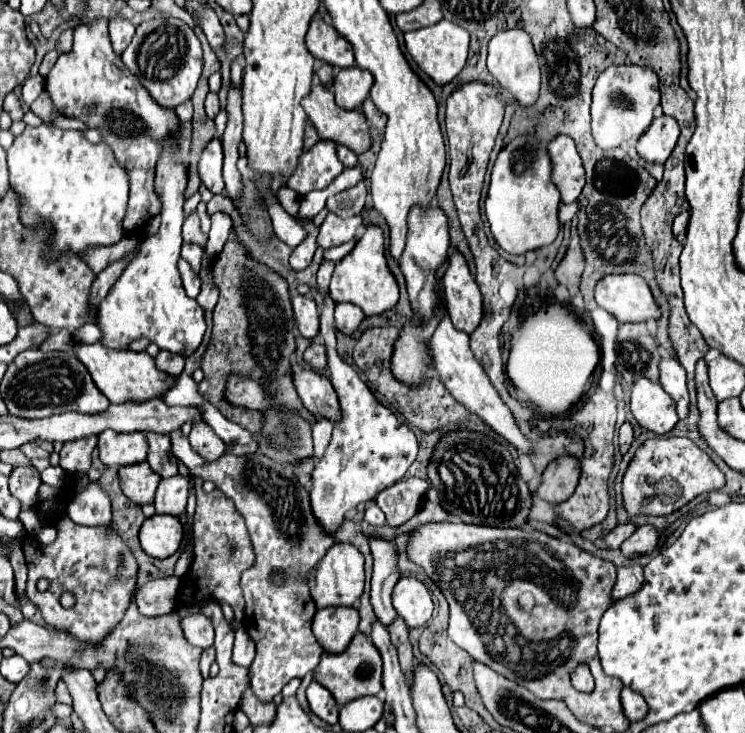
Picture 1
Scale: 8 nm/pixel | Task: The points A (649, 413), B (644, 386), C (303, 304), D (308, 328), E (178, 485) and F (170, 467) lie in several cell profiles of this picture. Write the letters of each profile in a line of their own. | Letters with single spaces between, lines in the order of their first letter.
A B
C D
E
F

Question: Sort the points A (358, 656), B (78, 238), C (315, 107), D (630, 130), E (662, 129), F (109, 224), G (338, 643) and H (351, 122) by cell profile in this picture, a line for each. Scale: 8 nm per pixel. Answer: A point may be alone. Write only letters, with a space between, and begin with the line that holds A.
A
B F
C H
D
E
G

